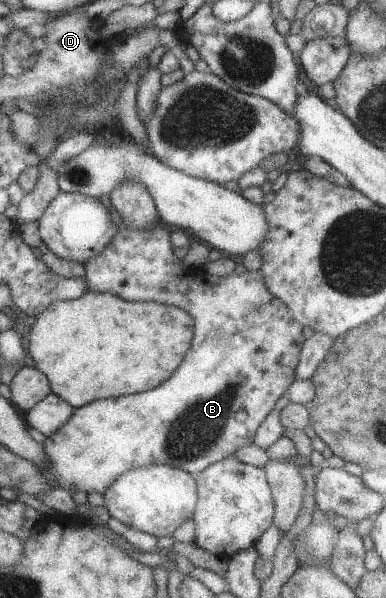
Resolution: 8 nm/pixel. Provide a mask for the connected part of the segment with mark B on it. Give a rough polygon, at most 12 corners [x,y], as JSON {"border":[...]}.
{"border":[[119,228],[93,293],[183,309],[159,387],[75,408],[49,489],[102,494],[251,444],[302,326],[257,271],[171,269],[172,228]]}

